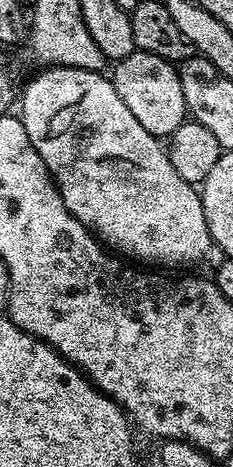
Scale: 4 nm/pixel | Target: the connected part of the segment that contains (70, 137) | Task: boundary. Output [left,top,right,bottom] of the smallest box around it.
[18,65,213,265]

